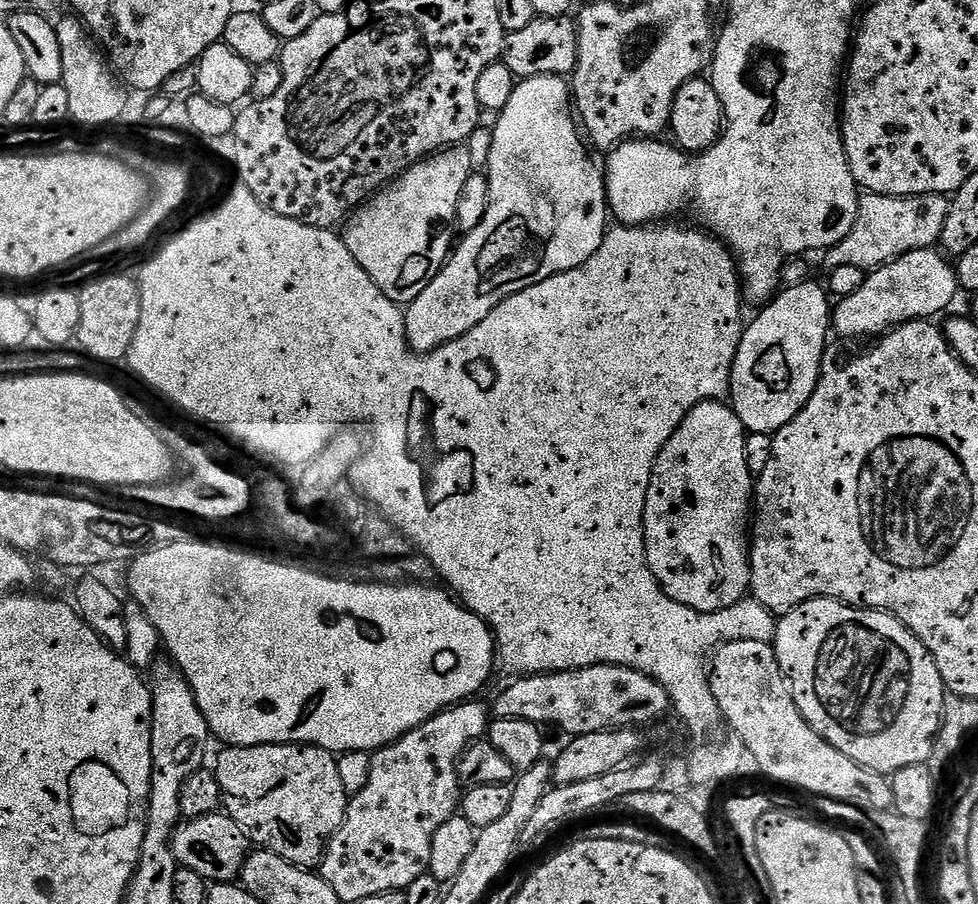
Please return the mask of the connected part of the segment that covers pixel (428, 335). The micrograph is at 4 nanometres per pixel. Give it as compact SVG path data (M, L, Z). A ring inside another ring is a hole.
M529 76L516 85L510 102L495 117L496 129L492 132L492 145L488 148L488 185L490 206L474 230L463 233L464 241L455 245L444 269L436 275L407 305L404 321L406 338L413 352L433 352L462 334L474 330L494 306L506 298L546 282L554 274L574 270L602 246L604 234L610 227L608 195L601 165L592 161L584 149L581 129L574 115L574 97L570 84L562 76Z

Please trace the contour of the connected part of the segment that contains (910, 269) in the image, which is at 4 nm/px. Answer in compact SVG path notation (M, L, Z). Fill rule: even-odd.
M919 248L913 252L902 254L896 260L871 269L865 275L858 290L843 297L840 304L831 309L830 324L840 336L849 336L852 340L860 340L863 336L879 337L881 334L896 328L900 324L908 324L912 320L928 320L936 318L939 312L947 313L952 299L958 293L956 270L939 251Z

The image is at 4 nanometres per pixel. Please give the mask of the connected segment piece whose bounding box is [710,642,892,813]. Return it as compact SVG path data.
M730 642L715 649L710 660L710 679L712 693L724 715L725 725L744 743L745 753L769 776L780 784L789 784L792 788L801 788L804 792L813 792L816 798L825 796L831 800L841 800L858 810L870 813L886 811L892 808L892 786L889 777L875 772L842 754L826 738L822 738L802 718L798 706L792 697L792 685L780 668L776 650L766 642Z

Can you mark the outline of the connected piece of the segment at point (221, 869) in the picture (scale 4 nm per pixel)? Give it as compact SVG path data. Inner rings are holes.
M219 811L181 823L172 835L172 849L179 867L194 870L194 874L202 874L202 878L209 882L231 884L248 861L250 841L234 818Z

